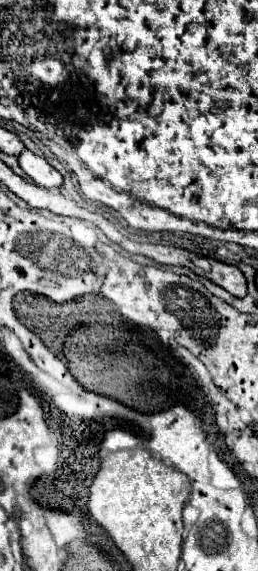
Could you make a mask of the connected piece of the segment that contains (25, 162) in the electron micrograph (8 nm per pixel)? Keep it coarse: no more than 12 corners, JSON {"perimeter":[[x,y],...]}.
{"perimeter":[[24,150],[20,168],[38,186],[60,188],[62,174]]}

